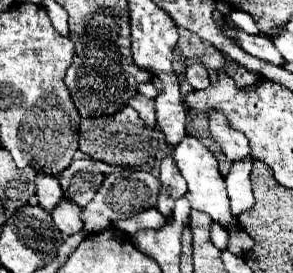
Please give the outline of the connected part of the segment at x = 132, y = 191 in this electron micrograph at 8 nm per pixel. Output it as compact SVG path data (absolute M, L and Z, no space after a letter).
M116 167L112 173L106 175L102 187L94 195L94 199L82 209L82 221L84 221L84 231L88 233L98 233L108 229L114 221L118 219L128 219L136 215L142 209L154 207L160 191L160 181L156 175L142 171L142 169L132 169L132 167Z

